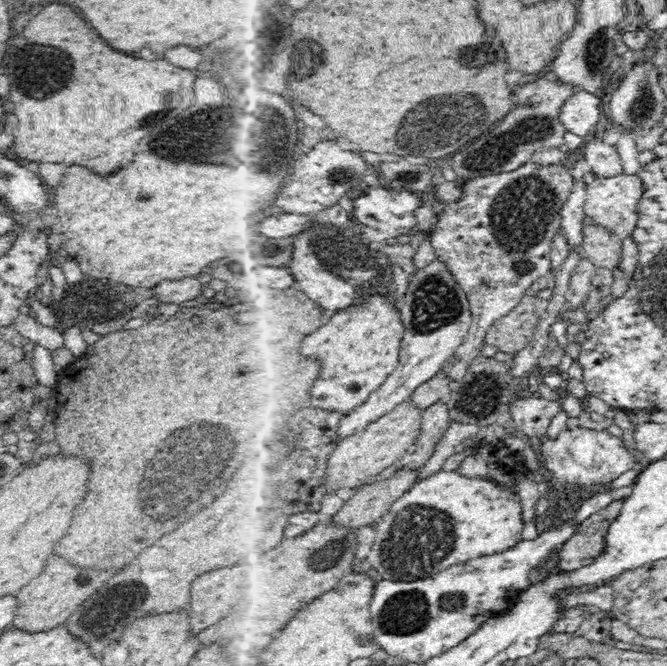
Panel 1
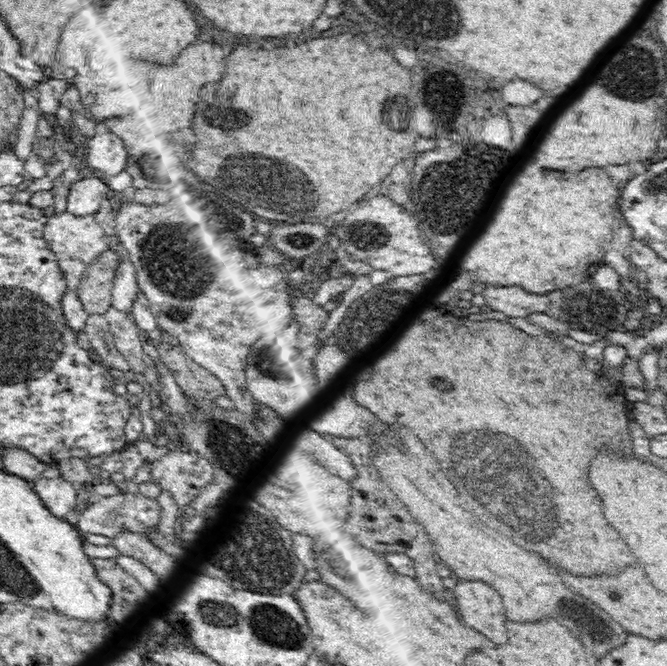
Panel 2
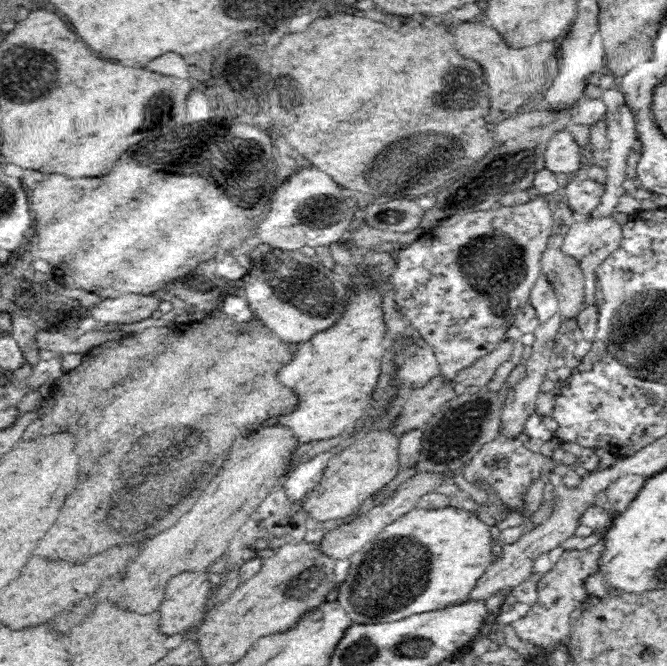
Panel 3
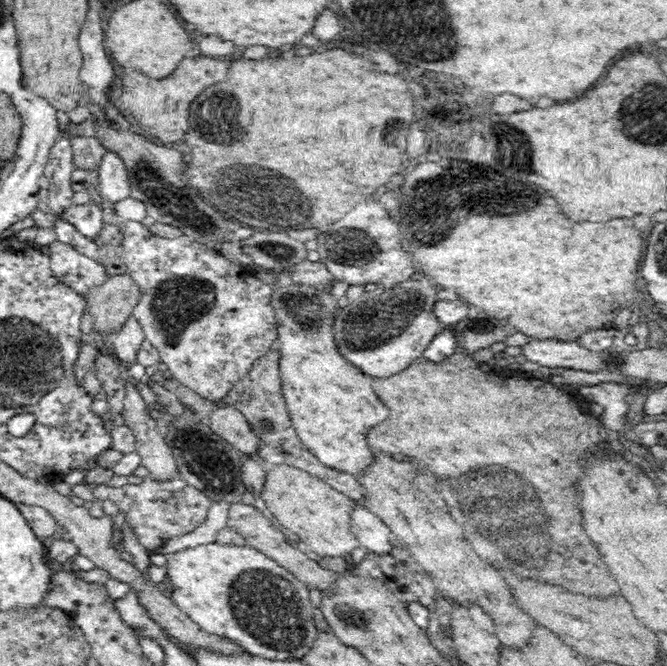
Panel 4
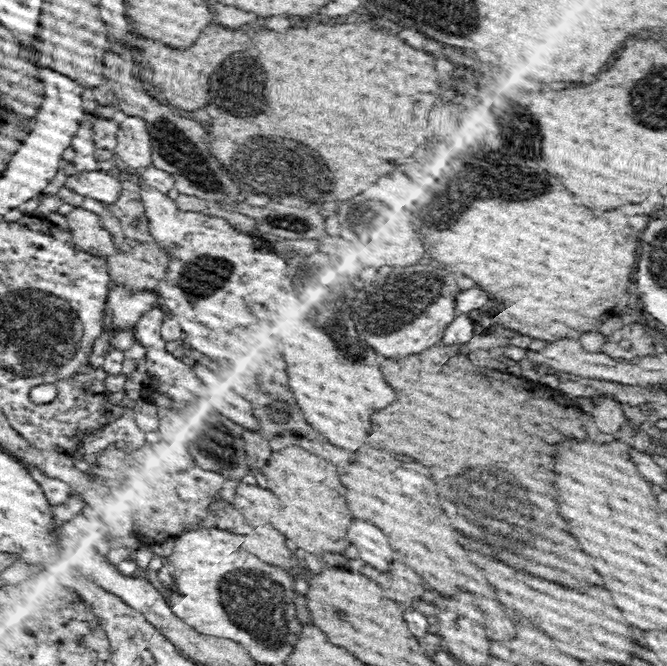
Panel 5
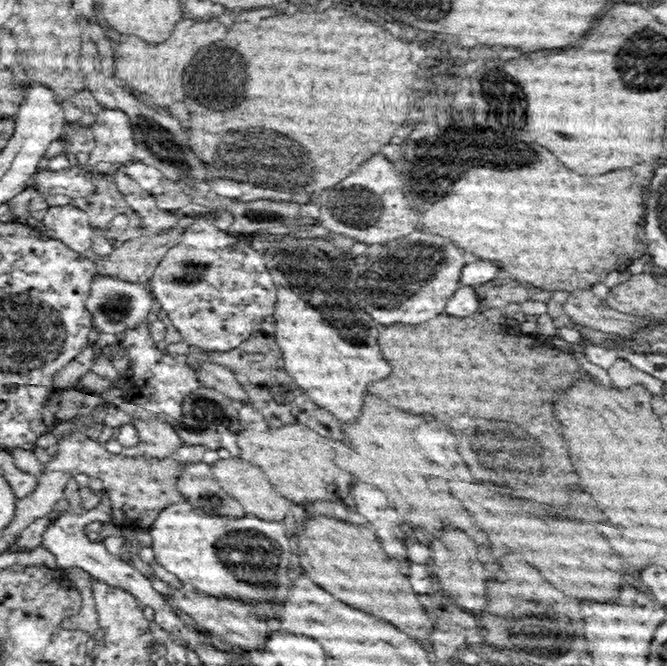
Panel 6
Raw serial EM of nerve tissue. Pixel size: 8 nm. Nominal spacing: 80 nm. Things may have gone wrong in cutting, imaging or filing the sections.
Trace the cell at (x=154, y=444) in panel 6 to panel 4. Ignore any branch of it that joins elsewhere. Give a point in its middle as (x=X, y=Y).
(x=155, y=455)

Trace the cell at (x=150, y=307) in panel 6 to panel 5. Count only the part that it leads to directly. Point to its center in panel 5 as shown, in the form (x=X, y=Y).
(x=126, y=308)

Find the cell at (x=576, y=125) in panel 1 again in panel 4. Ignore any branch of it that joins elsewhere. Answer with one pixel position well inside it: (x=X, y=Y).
(x=112, y=181)

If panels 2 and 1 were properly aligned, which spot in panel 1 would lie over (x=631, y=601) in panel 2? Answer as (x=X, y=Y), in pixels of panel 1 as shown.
(x=66, y=585)

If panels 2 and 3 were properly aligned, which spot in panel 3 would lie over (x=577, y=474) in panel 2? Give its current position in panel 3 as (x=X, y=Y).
(x=85, y=472)

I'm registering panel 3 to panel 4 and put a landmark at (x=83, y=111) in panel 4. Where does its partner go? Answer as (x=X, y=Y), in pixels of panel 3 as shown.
(x=595, y=80)

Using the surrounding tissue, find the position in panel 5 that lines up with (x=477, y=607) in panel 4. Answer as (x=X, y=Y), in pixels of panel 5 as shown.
(x=469, y=610)

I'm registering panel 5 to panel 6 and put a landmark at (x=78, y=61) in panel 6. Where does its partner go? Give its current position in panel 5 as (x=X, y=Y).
(x=101, y=61)

